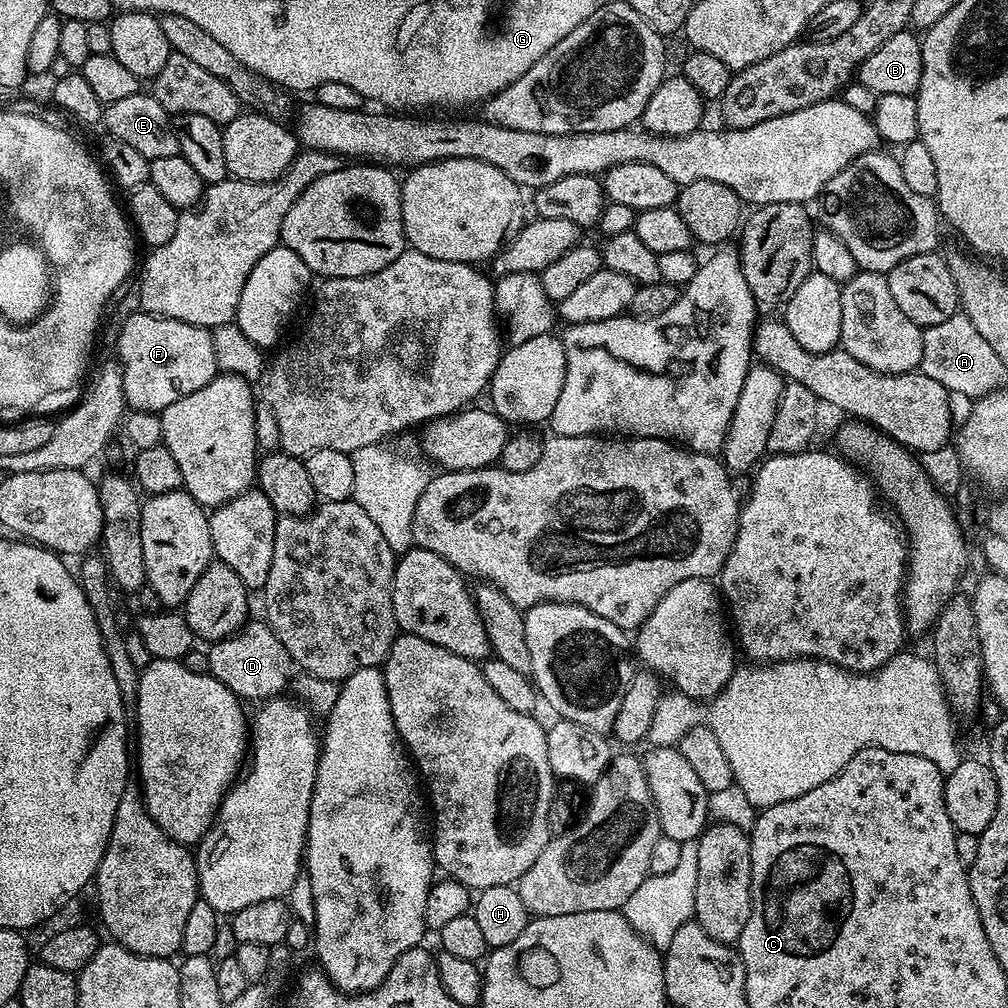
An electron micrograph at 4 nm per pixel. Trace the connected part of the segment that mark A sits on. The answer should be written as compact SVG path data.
M963 314L951 316L946 318L946 322L938 322L938 326L923 329L923 333L919 371L924 372L926 378L934 378L934 382L942 382L942 386L946 386L949 392L958 391L973 398L985 396L1005 383L1003 380L1006 369L1002 364L1002 358L998 358L990 342L986 342L986 338L982 338L978 330L974 330L974 322L970 322L968 316Z

